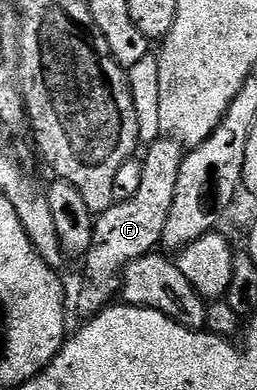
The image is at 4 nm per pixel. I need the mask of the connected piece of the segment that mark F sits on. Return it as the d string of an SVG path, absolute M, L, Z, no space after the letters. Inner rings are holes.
M159 139L149 144L148 154L142 157L142 187L134 199L117 201L96 217L94 244L83 258L84 286L76 297L76 309L81 318L91 319L117 300L122 289L124 269L146 254L153 252L163 242L170 207L178 191L178 173L186 156L185 146L171 139Z

